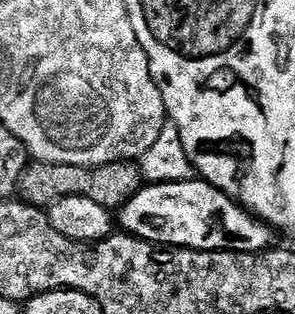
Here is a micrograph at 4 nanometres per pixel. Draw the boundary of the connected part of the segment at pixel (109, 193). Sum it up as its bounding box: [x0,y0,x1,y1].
[18,161,137,209]

